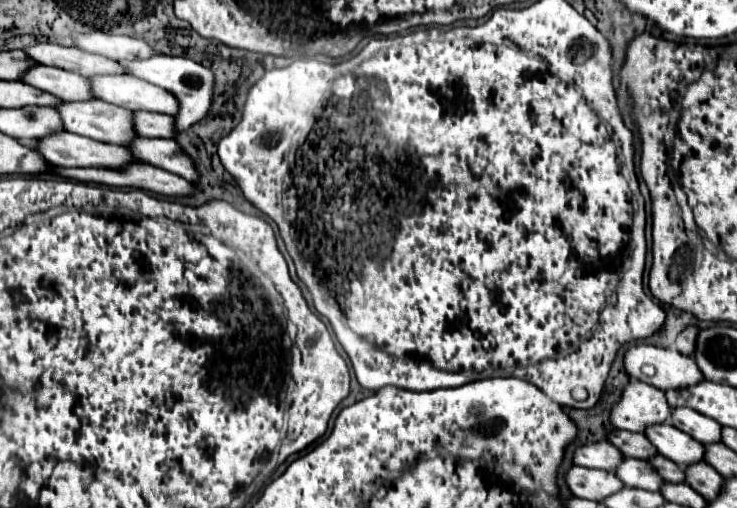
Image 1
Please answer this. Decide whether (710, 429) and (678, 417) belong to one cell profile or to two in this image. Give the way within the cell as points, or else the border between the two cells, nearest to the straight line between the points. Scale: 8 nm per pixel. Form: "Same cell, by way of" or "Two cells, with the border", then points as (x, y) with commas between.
Same cell, by way of (706, 426)

